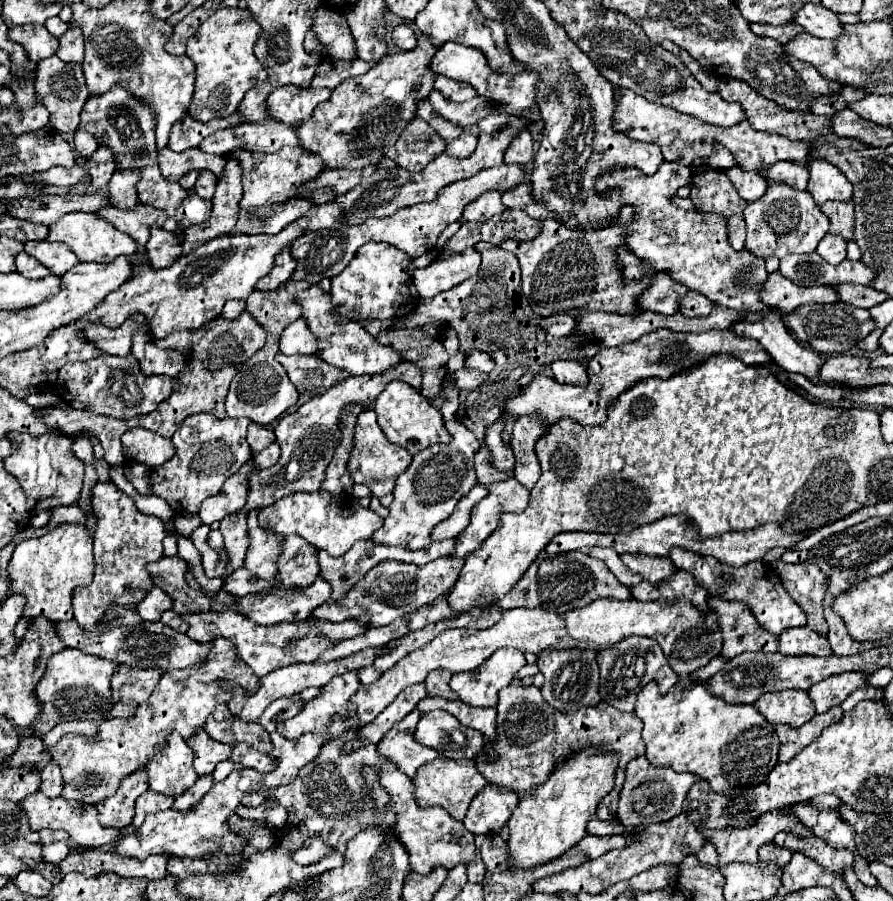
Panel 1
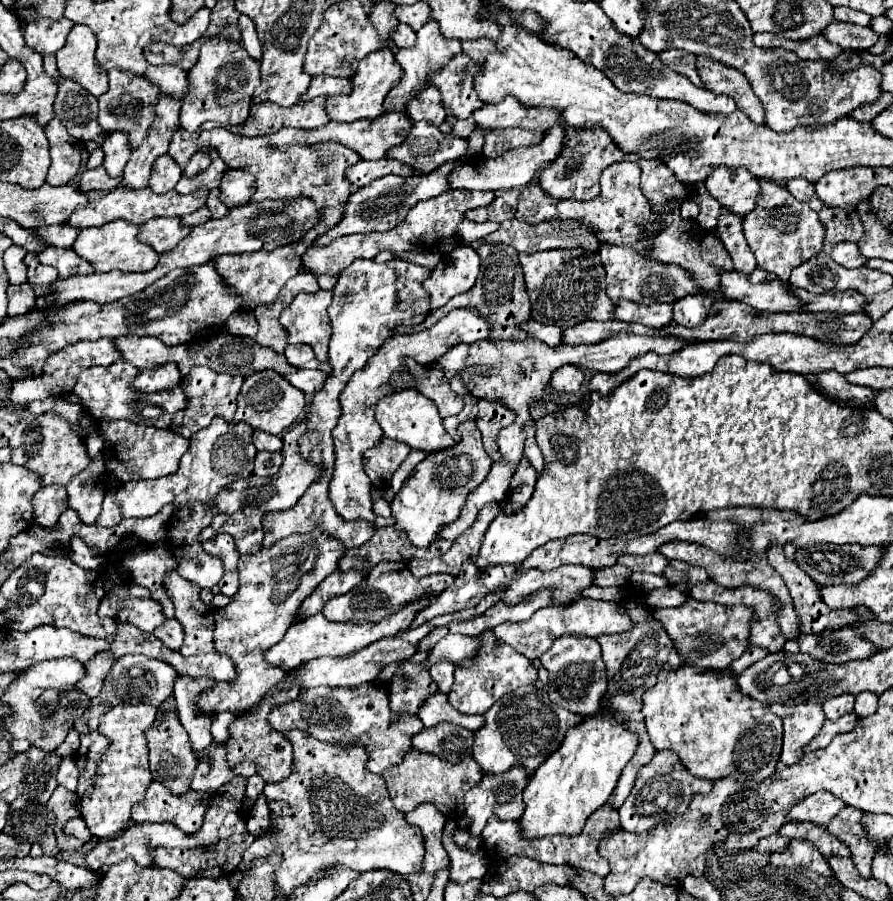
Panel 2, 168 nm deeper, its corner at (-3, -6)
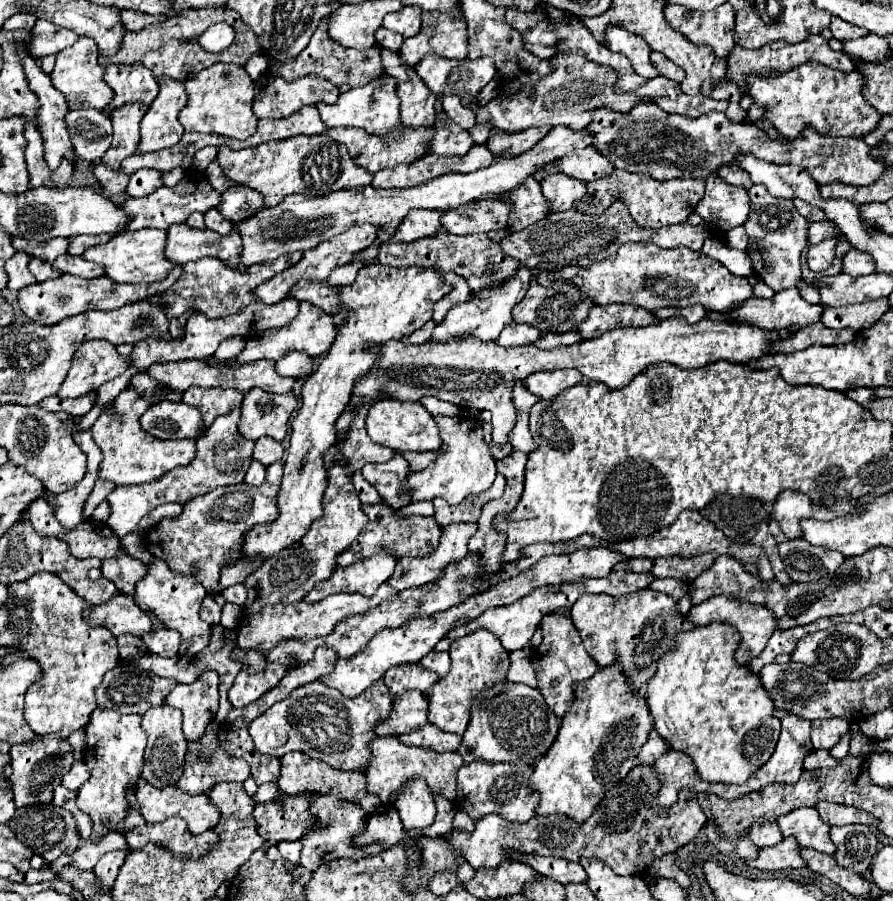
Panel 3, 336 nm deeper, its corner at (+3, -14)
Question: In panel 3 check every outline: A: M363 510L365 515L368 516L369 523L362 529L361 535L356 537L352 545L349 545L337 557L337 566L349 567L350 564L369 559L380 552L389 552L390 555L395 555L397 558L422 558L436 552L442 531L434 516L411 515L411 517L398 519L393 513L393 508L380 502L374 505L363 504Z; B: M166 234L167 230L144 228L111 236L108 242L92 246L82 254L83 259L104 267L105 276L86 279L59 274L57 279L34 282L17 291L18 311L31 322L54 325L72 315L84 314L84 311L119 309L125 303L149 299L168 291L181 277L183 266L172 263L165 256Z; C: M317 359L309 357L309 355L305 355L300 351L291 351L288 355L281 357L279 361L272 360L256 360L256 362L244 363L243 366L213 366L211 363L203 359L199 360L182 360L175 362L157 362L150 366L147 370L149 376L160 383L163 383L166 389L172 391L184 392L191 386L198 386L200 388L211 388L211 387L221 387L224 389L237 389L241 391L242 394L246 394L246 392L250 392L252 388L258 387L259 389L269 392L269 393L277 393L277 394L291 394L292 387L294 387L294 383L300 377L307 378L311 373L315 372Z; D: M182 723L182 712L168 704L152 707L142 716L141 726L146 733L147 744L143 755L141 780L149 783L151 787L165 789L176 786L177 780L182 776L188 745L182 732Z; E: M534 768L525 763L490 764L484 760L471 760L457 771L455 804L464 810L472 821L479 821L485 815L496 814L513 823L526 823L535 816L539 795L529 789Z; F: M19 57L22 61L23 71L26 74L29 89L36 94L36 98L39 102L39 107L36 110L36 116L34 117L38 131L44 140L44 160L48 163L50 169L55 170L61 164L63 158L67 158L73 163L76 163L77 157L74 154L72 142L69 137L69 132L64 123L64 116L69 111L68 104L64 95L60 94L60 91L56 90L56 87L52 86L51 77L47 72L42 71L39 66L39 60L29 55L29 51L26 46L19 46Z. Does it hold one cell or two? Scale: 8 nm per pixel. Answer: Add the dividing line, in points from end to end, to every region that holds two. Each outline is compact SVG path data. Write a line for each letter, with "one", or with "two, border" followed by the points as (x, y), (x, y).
A: one
B: two, border (175, 264), (161, 280), (151, 282), (120, 283), (104, 276)
C: two, border (275, 362), (274, 367), (279, 374), (296, 379)
D: one
E: one
F: one

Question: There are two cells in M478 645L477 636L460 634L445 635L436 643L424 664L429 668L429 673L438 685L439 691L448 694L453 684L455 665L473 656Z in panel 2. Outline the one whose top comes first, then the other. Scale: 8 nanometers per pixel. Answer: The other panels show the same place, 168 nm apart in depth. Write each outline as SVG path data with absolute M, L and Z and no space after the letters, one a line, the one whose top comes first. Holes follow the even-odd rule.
M448 634L440 639L436 646L431 649L429 657L426 658L425 667L430 668L438 660L446 659L458 665L463 659L469 658L477 652L479 638L460 634Z
M441 659L433 663L429 668L429 673L438 685L439 691L448 694L454 678L455 665L450 660Z

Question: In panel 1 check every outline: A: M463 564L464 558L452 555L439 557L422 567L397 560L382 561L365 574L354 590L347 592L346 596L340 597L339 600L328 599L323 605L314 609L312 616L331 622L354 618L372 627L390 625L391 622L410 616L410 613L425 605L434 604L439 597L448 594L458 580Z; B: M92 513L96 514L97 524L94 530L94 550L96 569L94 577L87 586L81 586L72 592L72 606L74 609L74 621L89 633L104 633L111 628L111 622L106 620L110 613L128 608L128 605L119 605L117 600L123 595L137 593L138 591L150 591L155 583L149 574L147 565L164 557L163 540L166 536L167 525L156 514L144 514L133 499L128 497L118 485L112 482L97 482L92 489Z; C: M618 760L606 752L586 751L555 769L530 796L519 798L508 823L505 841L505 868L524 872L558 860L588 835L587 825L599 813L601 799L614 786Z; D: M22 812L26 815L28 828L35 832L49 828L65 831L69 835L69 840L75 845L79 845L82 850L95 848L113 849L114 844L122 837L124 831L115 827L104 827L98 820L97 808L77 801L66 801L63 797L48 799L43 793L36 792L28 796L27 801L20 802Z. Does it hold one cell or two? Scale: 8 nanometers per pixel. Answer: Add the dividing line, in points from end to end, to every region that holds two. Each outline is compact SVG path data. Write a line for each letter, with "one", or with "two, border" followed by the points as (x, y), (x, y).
A: one
B: one
C: one
D: one

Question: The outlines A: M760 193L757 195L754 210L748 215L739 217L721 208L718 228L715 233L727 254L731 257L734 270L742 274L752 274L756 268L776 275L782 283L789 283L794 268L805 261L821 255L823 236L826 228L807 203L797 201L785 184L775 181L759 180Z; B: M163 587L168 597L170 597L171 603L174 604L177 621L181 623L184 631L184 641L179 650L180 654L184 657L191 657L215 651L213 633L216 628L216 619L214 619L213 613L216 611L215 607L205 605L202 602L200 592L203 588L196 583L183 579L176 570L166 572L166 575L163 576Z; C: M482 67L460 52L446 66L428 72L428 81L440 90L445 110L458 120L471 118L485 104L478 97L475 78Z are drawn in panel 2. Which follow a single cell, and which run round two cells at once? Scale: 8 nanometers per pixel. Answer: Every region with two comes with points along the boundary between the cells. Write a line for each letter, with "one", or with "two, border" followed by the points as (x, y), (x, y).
A: two, border (743, 217), (743, 235), (759, 267)
B: one
C: one

